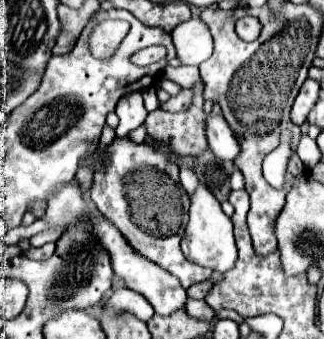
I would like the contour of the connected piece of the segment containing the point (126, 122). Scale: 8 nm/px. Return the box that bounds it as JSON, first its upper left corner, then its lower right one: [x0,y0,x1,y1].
[116,92,148,138]

